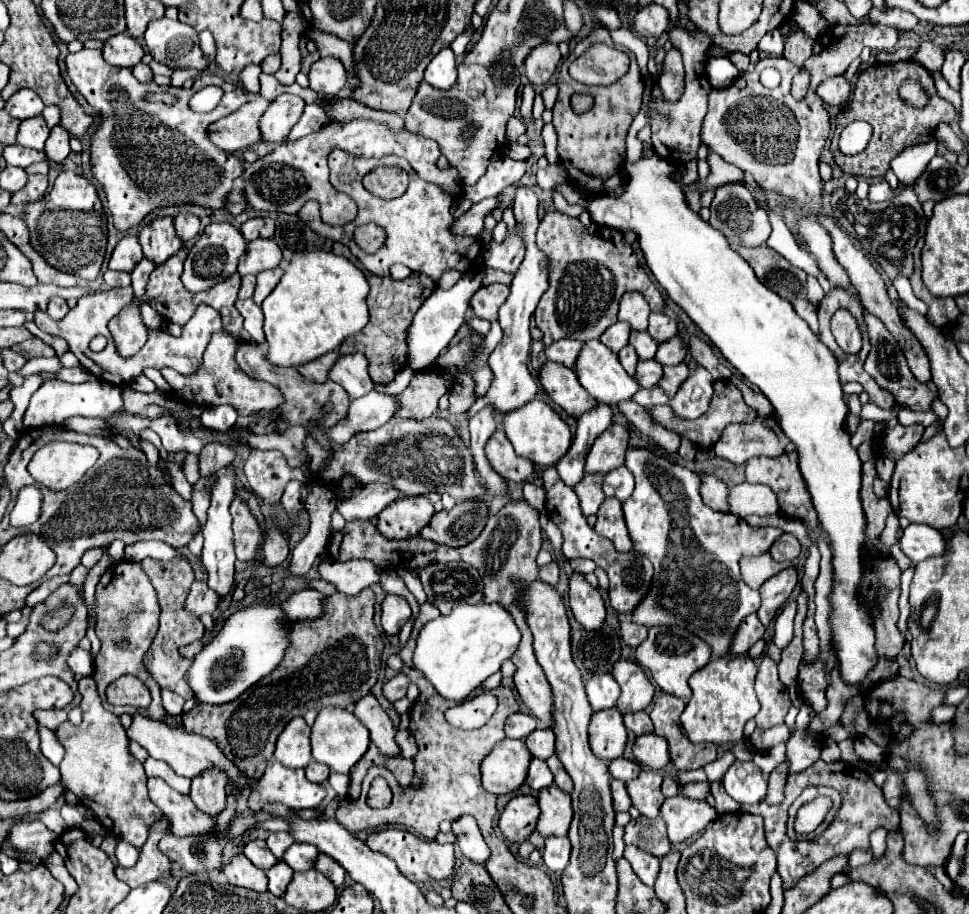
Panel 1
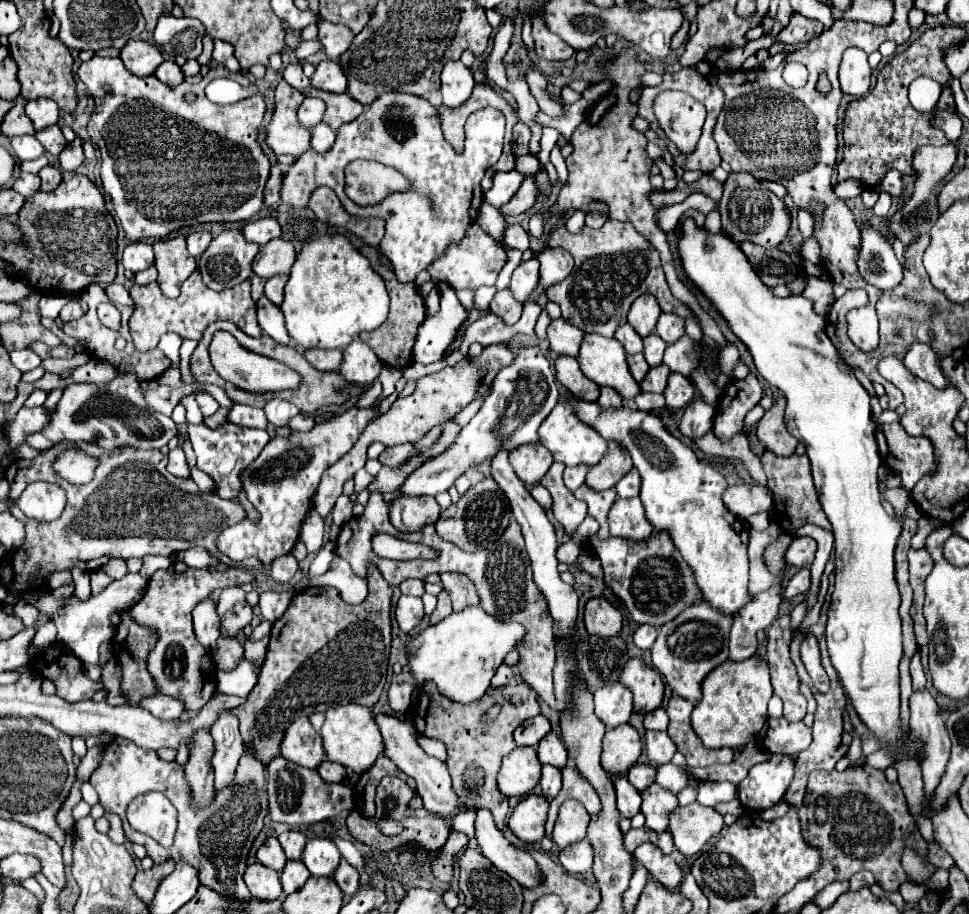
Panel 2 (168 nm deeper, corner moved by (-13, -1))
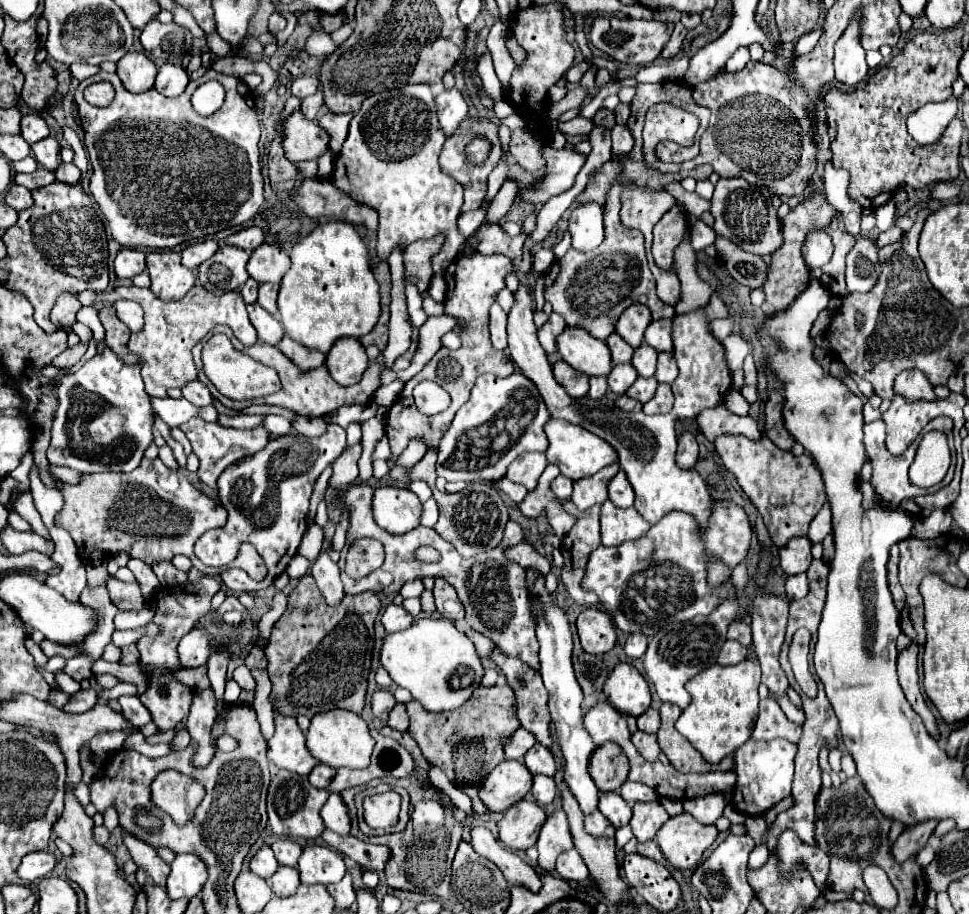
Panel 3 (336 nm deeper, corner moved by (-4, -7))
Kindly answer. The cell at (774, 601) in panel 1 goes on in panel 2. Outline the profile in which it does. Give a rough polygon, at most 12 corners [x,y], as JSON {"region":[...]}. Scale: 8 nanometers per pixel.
{"region":[[798,570],[786,582],[786,596],[796,598],[810,590],[810,570]]}

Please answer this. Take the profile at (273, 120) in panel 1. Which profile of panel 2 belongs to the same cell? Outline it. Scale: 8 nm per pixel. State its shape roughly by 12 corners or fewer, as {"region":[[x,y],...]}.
{"region":[[306,98],[298,118],[306,128],[322,122],[326,104],[320,98]]}

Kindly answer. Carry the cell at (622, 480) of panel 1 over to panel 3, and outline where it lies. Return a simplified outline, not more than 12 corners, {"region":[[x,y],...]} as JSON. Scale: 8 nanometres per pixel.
{"region":[[623,470],[609,482],[609,500],[633,506],[633,488]]}

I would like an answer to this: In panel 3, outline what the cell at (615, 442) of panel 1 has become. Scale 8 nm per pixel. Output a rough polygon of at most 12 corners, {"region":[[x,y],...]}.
{"region":[[619,464],[573,484],[573,504],[587,510],[607,500],[607,484]]}

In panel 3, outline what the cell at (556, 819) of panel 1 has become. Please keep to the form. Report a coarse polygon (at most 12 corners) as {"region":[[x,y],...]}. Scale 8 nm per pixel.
{"region":[[561,808],[547,816],[537,840],[539,868],[553,872],[573,848]]}

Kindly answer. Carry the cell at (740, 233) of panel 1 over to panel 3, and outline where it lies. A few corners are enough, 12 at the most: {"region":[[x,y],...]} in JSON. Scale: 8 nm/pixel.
{"region":[[721,178],[711,198],[715,234],[751,254],[783,244],[771,194]]}

